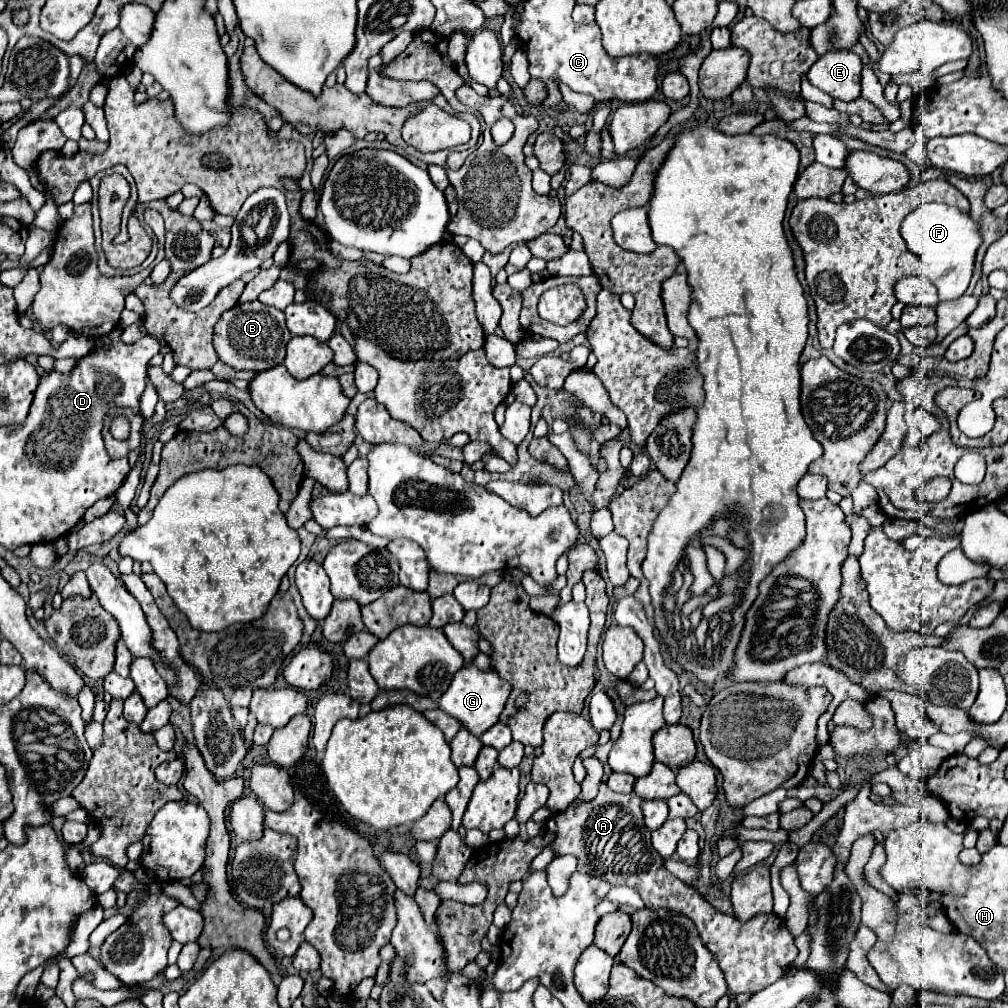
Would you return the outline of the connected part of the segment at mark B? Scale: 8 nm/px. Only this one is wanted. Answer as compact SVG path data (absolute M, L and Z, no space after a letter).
M258 300L244 302L226 310L214 326L214 348L218 358L236 370L262 372L282 364L290 338L292 334L286 328L284 312L266 306Z

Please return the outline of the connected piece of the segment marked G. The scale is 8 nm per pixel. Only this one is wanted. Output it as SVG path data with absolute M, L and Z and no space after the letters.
M464 666L454 674L448 690L442 694L440 708L446 714L454 716L470 734L482 736L488 728L492 728L498 722L498 716L504 710L510 692L512 686L506 680L502 680L494 670L478 670L476 666Z

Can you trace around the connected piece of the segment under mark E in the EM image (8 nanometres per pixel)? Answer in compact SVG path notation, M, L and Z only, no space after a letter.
M850 50L828 52L810 68L808 80L832 98L852 102L860 96L860 72L862 62L858 54Z

